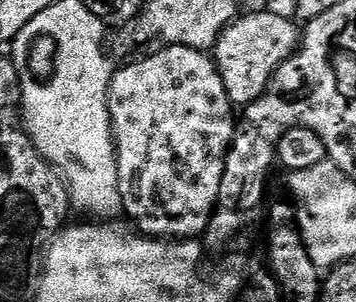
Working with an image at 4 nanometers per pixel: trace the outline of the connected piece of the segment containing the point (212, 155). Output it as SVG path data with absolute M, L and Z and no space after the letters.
M172 45L159 53L152 54L143 60L134 63L123 63L115 71L107 92L108 114L111 118L110 133L114 135L114 157L118 160L118 200L124 211L130 215L130 220L135 229L147 238L157 238L167 242L181 242L201 237L210 224L210 215L214 213L214 207L220 194L220 178L224 178L224 166L226 165L226 151L230 149L230 143L234 137L234 125L236 112L232 107L222 76L218 72L218 66L205 51L189 49L188 46Z

